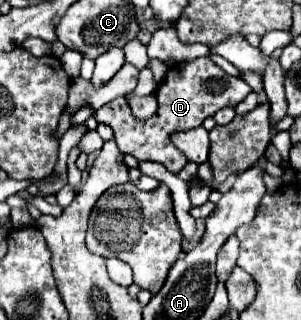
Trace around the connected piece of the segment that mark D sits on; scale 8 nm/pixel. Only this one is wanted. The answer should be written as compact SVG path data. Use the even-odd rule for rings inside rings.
M200 57L188 63L174 63L168 69L168 73L164 75L156 91L158 111L152 117L136 119L128 109L128 103L124 97L118 97L118 101L110 101L110 105L104 105L102 109L92 111L92 117L98 123L112 127L120 153L132 155L138 161L162 163L170 173L176 175L184 169L188 159L178 147L174 147L172 135L178 131L190 131L194 127L200 127L206 117L214 117L218 109L236 107L248 93L252 93L252 89L246 81L224 73L212 59Z

